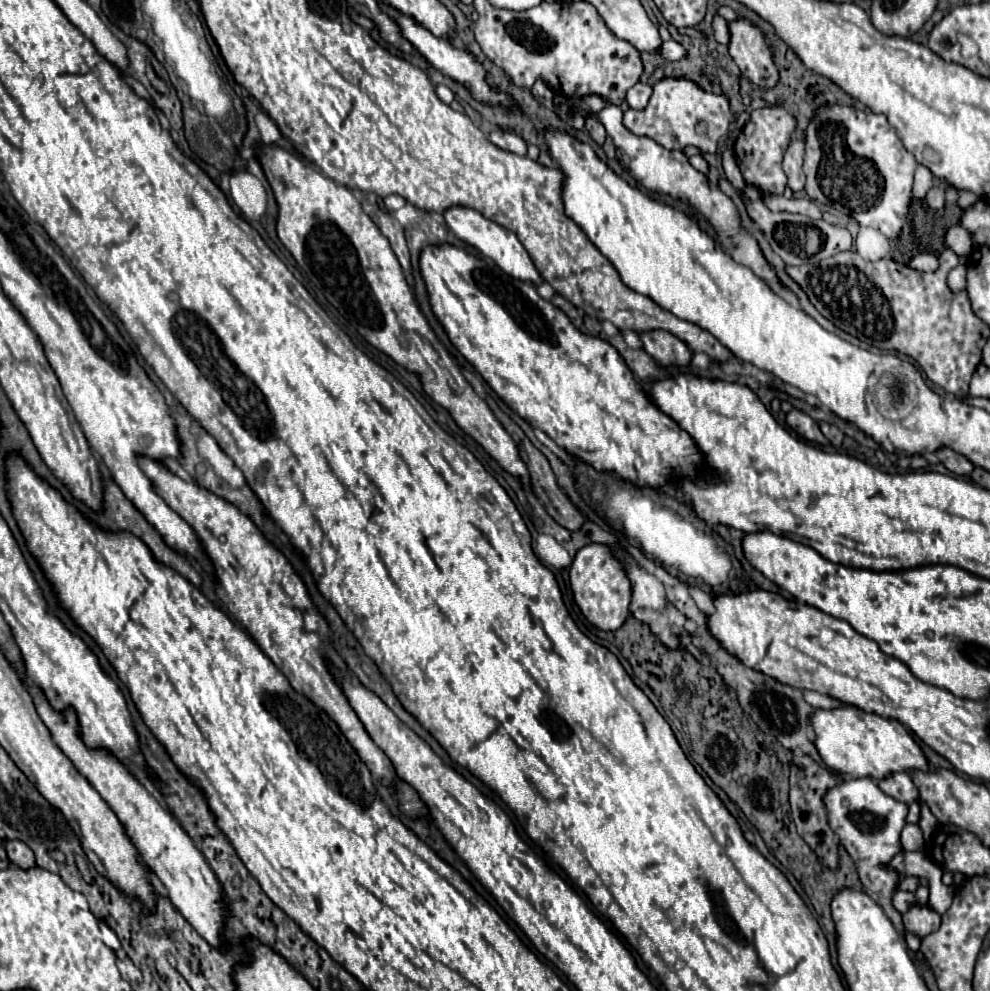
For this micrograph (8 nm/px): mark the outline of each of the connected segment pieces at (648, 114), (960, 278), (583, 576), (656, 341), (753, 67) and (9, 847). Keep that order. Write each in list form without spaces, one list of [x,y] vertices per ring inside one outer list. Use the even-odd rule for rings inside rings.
[[[660,80],[654,86],[654,94],[652,94],[652,98],[650,98],[650,102],[648,102],[648,106],[644,110],[628,110],[628,112],[624,112],[624,126],[632,134],[648,136],[654,142],[658,142],[660,146],[668,148],[668,150],[682,150],[686,146],[698,146],[702,152],[716,152],[718,140],[730,132],[728,130],[730,120],[732,120],[732,112],[730,112],[728,98],[704,92],[694,82],[688,82],[688,80]]]
[[[956,266],[948,274],[948,286],[952,292],[960,292],[966,288],[966,266]]]
[[[588,544],[576,552],[570,566],[570,584],[574,600],[580,606],[582,614],[600,630],[618,630],[628,618],[632,584],[628,580],[626,566],[606,544]]]
[[[666,330],[642,332],[644,350],[656,360],[660,368],[666,366],[688,366],[692,360],[692,350],[674,334]]]
[[[748,20],[730,22],[730,56],[738,64],[744,78],[762,90],[778,84],[778,70],[762,32]]]
[[[8,840],[6,842],[6,852],[8,852],[8,860],[22,870],[28,870],[28,868],[36,866],[34,864],[34,852],[20,840]]]

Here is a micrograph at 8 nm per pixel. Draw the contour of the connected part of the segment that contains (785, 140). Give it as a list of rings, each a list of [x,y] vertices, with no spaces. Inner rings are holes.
[[[784,106],[758,108],[750,112],[750,120],[744,124],[740,136],[734,142],[736,164],[742,170],[746,184],[752,184],[762,192],[772,192],[772,194],[784,192],[786,174],[782,170],[782,154],[786,152],[794,130],[796,130],[796,118]]]

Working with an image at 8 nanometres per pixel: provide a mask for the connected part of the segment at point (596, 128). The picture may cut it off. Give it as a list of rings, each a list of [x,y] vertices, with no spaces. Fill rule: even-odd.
[[[590,110],[590,116],[586,118],[586,130],[588,130],[588,134],[590,134],[590,138],[596,142],[596,144],[604,144],[604,140],[606,140],[606,130],[604,130],[604,126],[594,118],[594,112]]]

